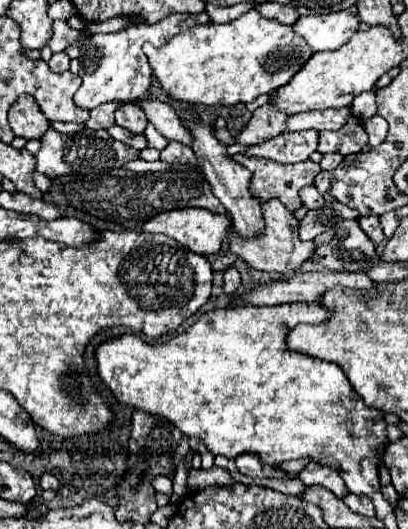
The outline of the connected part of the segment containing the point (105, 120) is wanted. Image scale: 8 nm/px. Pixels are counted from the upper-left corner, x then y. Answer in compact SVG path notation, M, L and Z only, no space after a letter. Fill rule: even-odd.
M106 104L106 106L98 106L90 112L90 120L86 122L88 128L104 128L108 130L110 126L114 126L114 104Z

